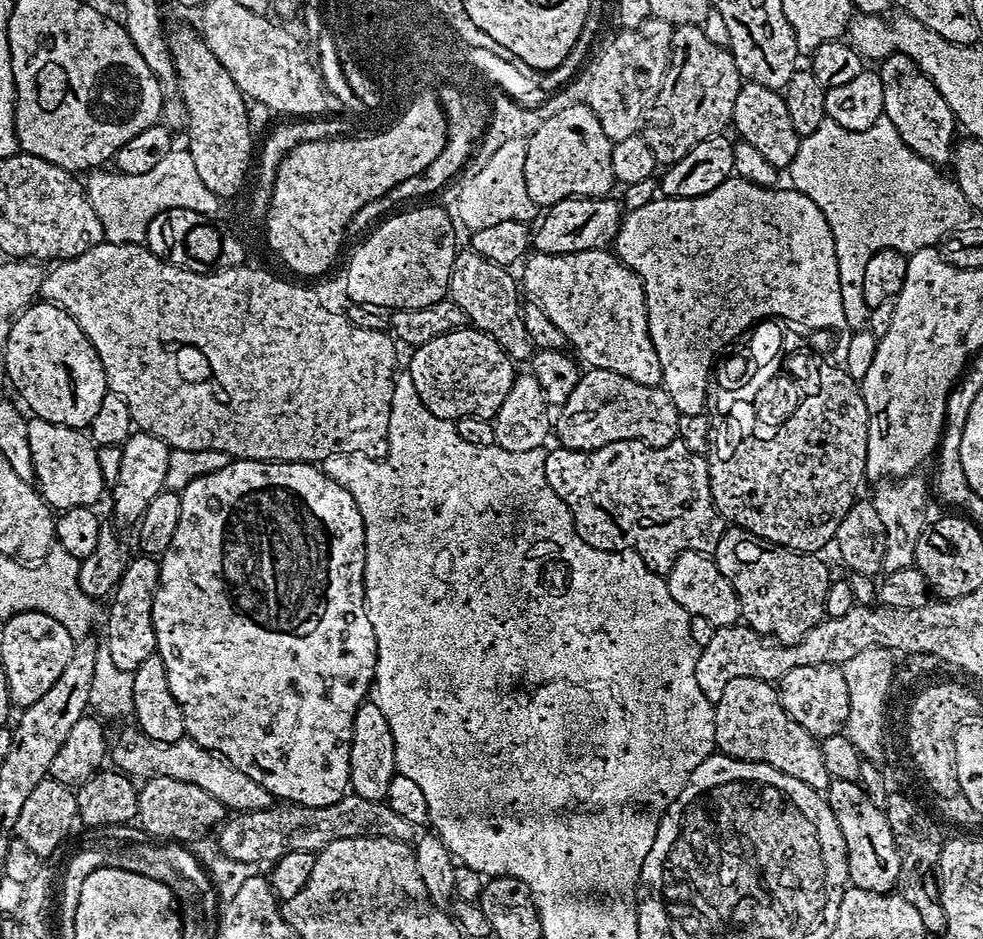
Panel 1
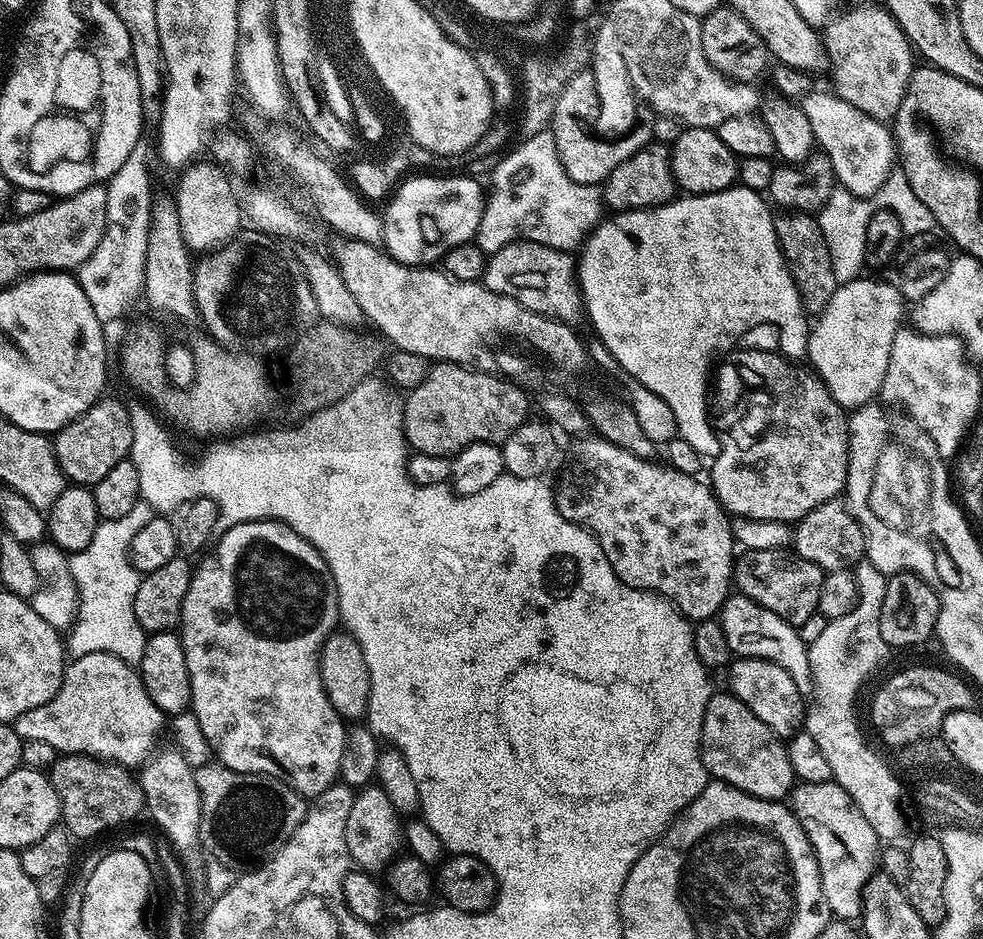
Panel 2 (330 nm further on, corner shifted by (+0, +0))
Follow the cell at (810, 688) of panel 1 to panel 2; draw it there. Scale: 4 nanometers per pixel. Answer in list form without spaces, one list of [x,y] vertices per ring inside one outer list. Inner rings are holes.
[[[736,658],[729,663],[726,669],[728,675],[727,687],[732,695],[737,696],[774,734],[781,738],[791,738],[801,731],[806,720],[806,700],[800,695],[798,686],[794,686],[794,678],[782,666],[778,666],[769,660],[758,658]]]

